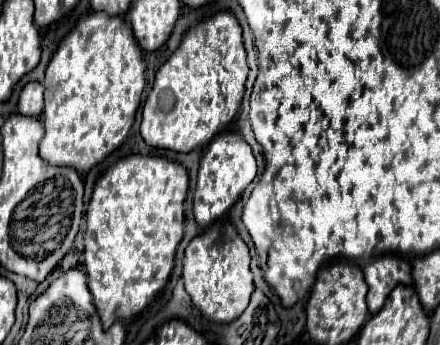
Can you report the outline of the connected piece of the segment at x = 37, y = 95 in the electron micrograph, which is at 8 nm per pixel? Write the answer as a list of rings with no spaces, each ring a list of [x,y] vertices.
[[[28,82],[18,100],[18,112],[38,118],[44,110],[44,88],[38,82]]]

